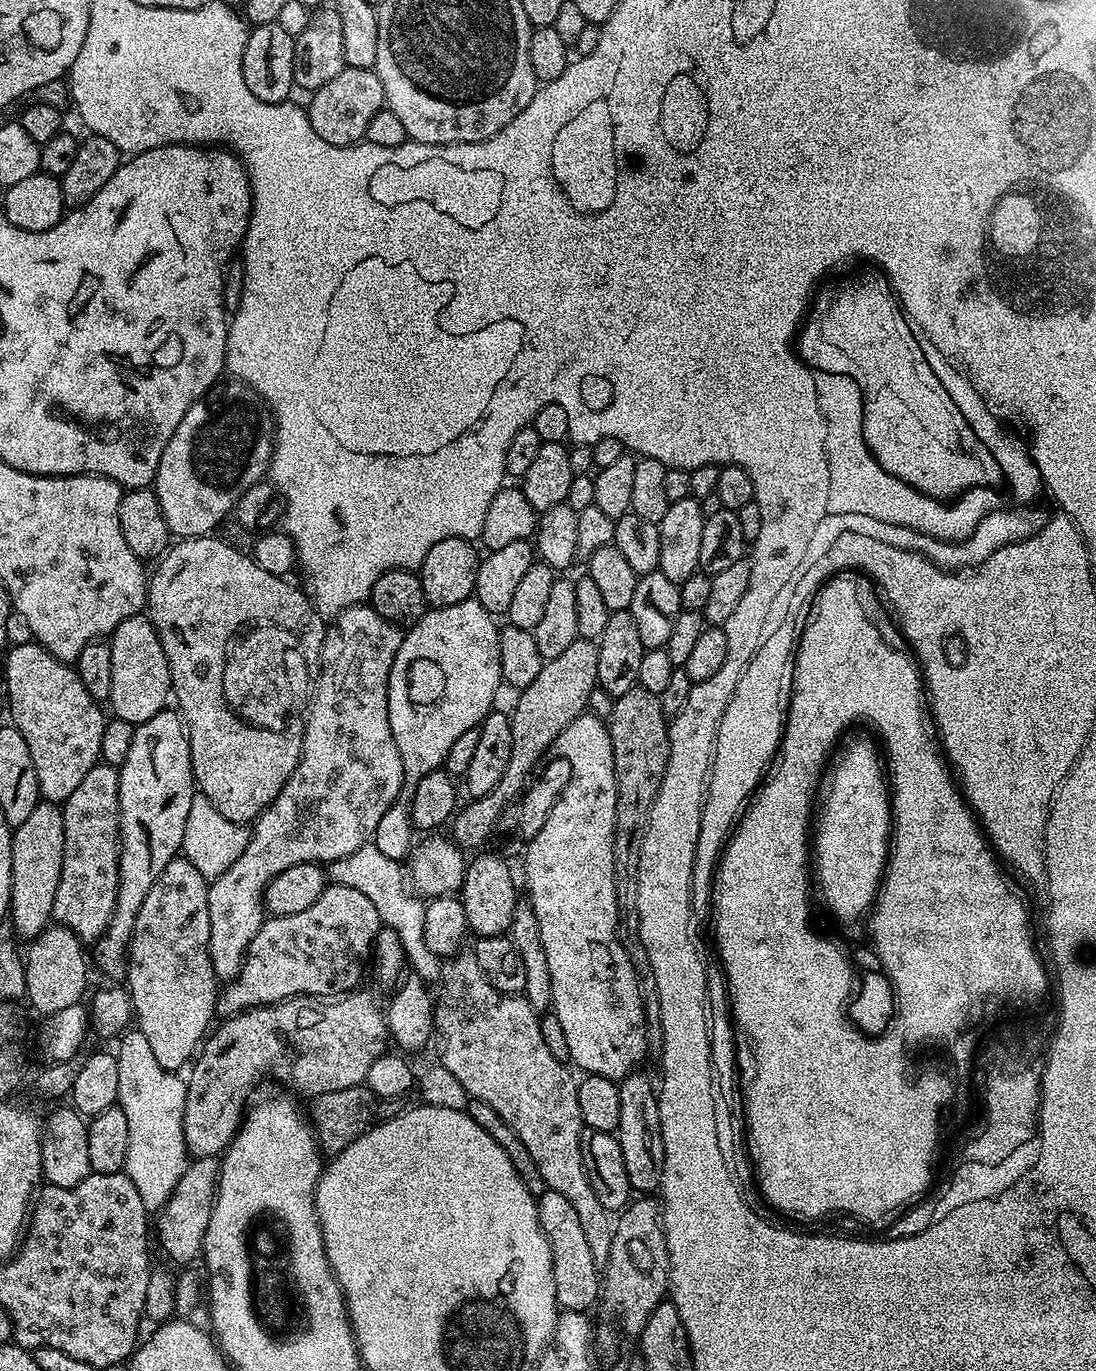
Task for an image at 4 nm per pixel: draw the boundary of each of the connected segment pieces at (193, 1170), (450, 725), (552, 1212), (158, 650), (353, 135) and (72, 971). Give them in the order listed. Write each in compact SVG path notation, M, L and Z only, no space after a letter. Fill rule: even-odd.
M215 1156L193 1159L178 1179L169 1200L154 1216L154 1240L176 1264L188 1264L201 1255L206 1226L210 1224L212 1203L216 1200L216 1184L220 1180L220 1162Z
M474 598L454 606L429 607L419 622L404 632L402 646L394 658L388 679L388 717L398 758L402 758L405 781L415 782L443 765L450 746L466 730L479 728L493 711L496 691L502 688L500 675L500 628L497 621Z
M549 1191L536 1197L536 1209L540 1228L546 1234L552 1255L557 1305L565 1312L587 1313L588 1307L601 1299L601 1273L598 1271L598 1261L594 1254L590 1254L590 1246L582 1235L578 1213L563 1194Z
M144 614L126 618L126 622L119 624L112 632L110 643L112 682L107 703L112 704L111 715L117 720L138 725L165 711L170 704L172 675L152 621Z
M345 66L342 74L330 78L326 86L311 93L312 101L306 104L308 121L314 126L314 134L330 146L350 146L364 140L366 126L370 126L374 114L385 107L384 91L378 74L371 68L350 68Z
M49 926L31 941L26 948L24 973L26 974L26 1000L44 1016L50 1016L66 1006L74 1006L85 999L84 987L88 984L88 964L84 961L85 945L68 928Z

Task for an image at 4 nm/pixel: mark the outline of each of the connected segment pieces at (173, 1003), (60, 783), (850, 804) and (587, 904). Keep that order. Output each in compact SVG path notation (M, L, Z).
M177 858L172 860L158 874L154 886L150 886L150 894L146 894L146 902L142 902L142 910L138 910L138 918L134 922L132 931L132 940L128 943L128 971L126 973L126 987L128 994L132 998L132 1010L134 1013L134 1024L142 1034L146 1036L147 1044L151 1047L152 1053L158 1058L158 1063L168 1072L179 1073L180 1067L187 1065L195 1057L202 1041L207 1037L210 1029L213 1027L214 1019L212 1015L218 1012L218 981L214 974L212 959L208 953L208 943L210 942L210 910L208 909L208 886L209 881L205 880L198 870L189 860Z
M27 642L28 644L13 643L7 649L8 657L4 660L4 684L8 687L8 708L12 711L11 723L22 734L22 738L26 738L26 746L30 749L30 758L34 758L34 770L38 773L38 786L40 787L40 795L49 804L63 805L69 798L70 794L74 794L74 789L82 782L82 778L86 778L86 774L90 774L90 770L95 764L101 763L100 747L102 746L102 730L106 723L106 712L101 705L90 694L90 690L86 690L86 686L82 686L82 678L76 673L75 667L71 663L54 658L54 654L50 654L43 646L35 642Z
M868 740L846 744L835 753L818 789L818 807L814 812L814 884L820 887L824 904L834 912L835 919L858 920L871 909L888 862L892 805L886 768L877 745Z
M585 714L574 718L560 734L554 743L554 752L557 757L570 760L573 773L570 774L569 784L562 790L559 798L553 804L553 808L546 818L536 837L527 841L528 853L524 856L524 884L528 887L527 903L534 910L534 918L538 918L538 930L542 930L542 946L546 946L546 962L550 962L550 982L552 983L552 1006L551 1011L556 1014L562 1031L566 1034L567 1045L571 1063L581 1068L581 1073L601 1076L607 1080L617 1082L637 1071L640 1064L648 1056L648 1027L644 1017L642 998L638 994L638 978L634 978L634 966L630 966L630 958L622 946L622 942L616 933L616 895L614 894L614 810L616 809L616 779L614 778L614 750L610 746L610 734L608 725L603 719L600 720L591 714Z

